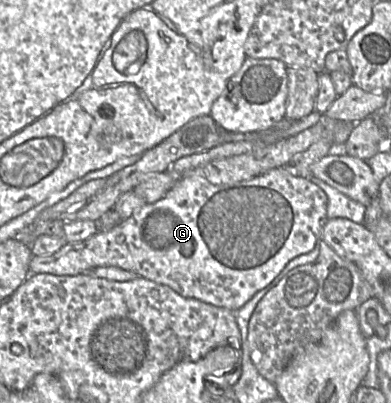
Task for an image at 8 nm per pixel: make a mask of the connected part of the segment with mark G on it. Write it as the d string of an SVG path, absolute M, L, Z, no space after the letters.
M286 168L270 169L231 185L214 185L201 176L178 177L162 199L146 203L110 230L99 230L88 239L66 244L51 255L33 256L29 270L31 274L73 276L103 266L119 267L166 285L183 297L236 312L270 284L289 261L315 248L327 219L324 191L310 178L292 174Z

